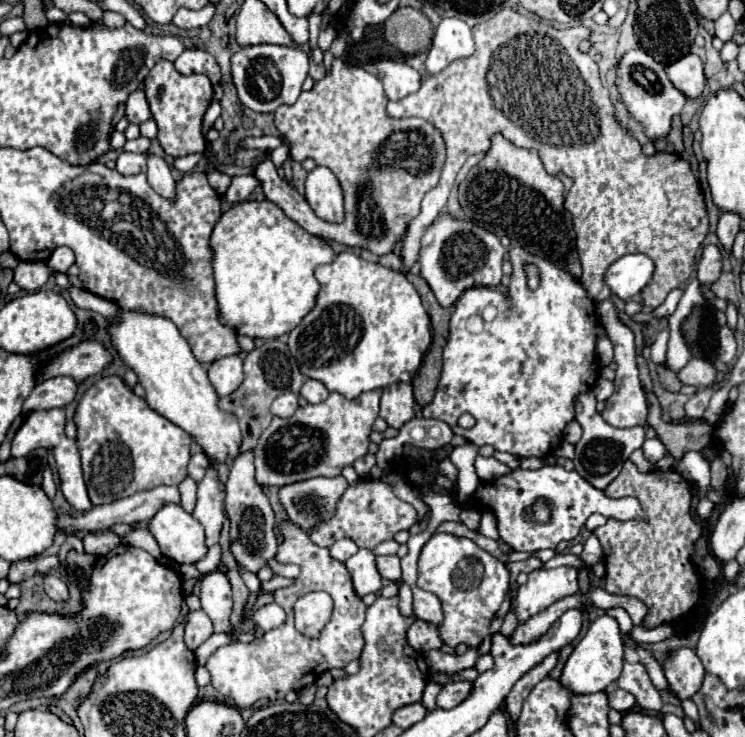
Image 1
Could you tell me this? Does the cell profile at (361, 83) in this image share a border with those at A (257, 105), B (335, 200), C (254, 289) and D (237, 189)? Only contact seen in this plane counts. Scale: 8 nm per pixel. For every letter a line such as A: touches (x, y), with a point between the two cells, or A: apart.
A: touches (289, 104)
B: touches (342, 198)
C: touches (295, 221)
D: touches (256, 178)

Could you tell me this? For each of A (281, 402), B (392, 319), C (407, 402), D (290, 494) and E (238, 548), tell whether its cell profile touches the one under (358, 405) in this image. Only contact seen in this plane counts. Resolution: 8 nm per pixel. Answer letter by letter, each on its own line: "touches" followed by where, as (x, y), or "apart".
A: touches (286, 417)
B: touches (358, 395)
C: touches (379, 402)
D: touches (309, 479)
E: touches (254, 470)

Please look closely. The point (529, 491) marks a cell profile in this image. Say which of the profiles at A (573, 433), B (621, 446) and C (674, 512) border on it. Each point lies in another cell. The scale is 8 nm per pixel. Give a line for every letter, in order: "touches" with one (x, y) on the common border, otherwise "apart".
A: apart
B: touches (587, 481)
C: touches (627, 496)

